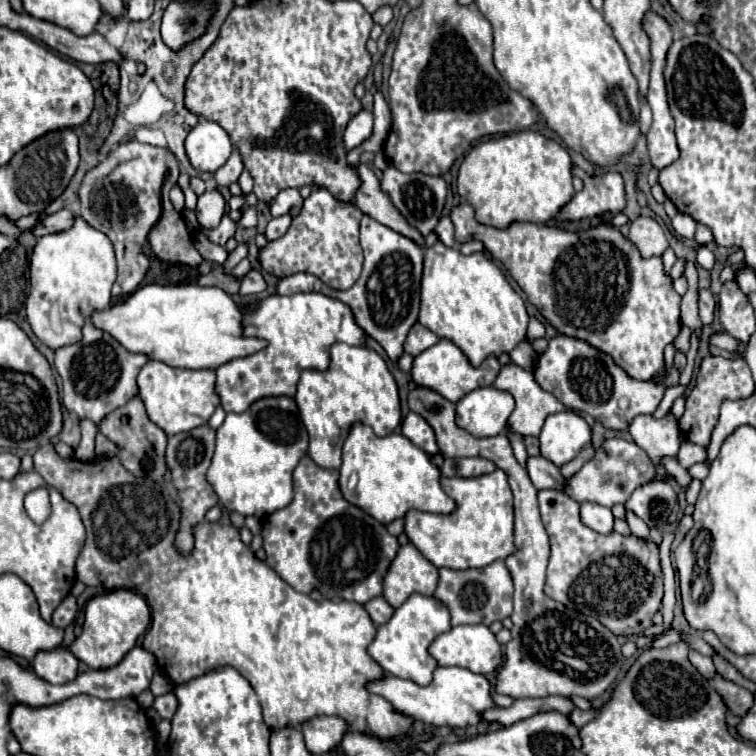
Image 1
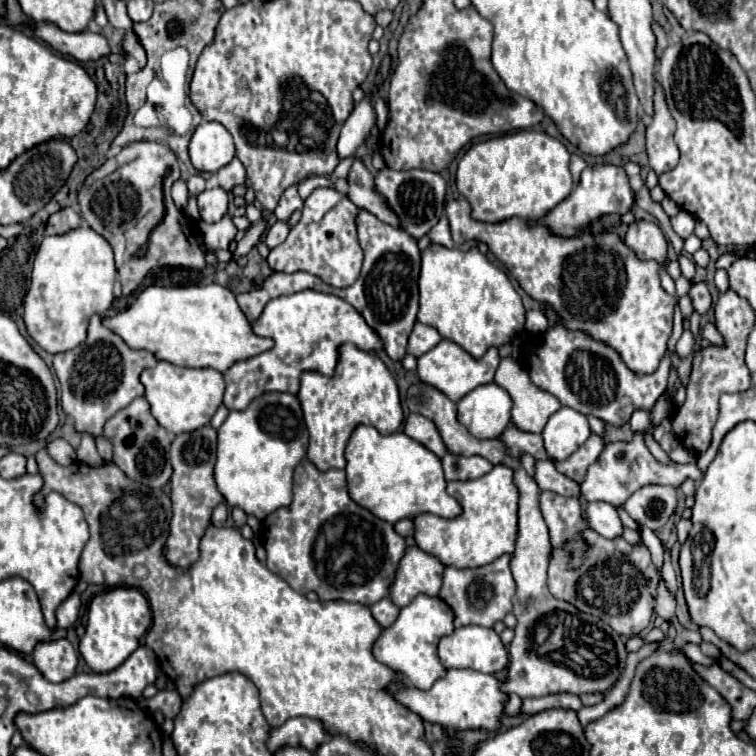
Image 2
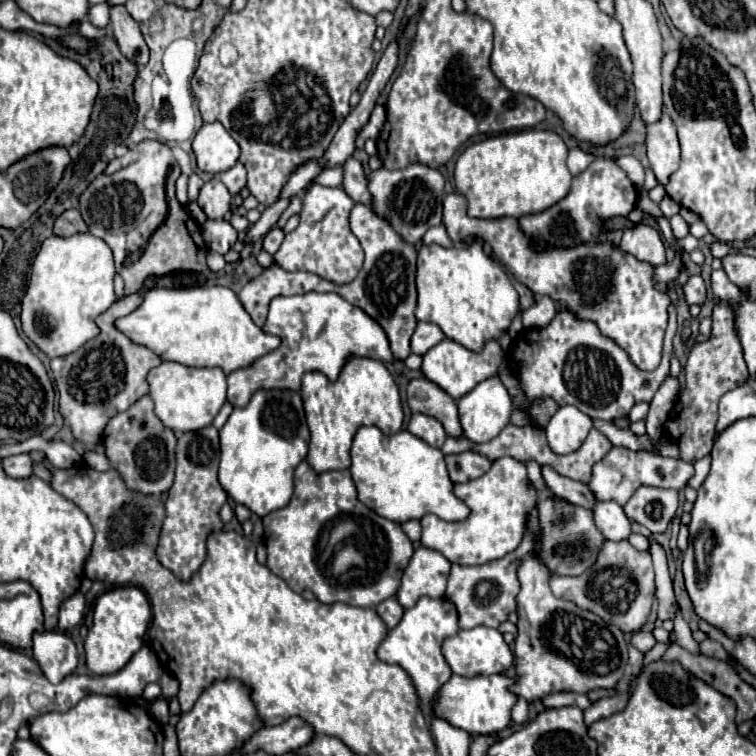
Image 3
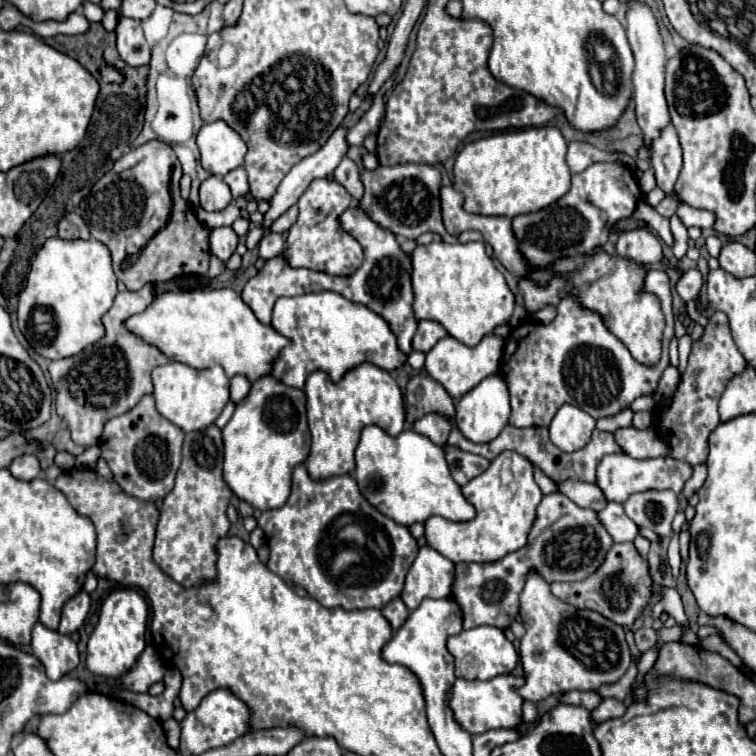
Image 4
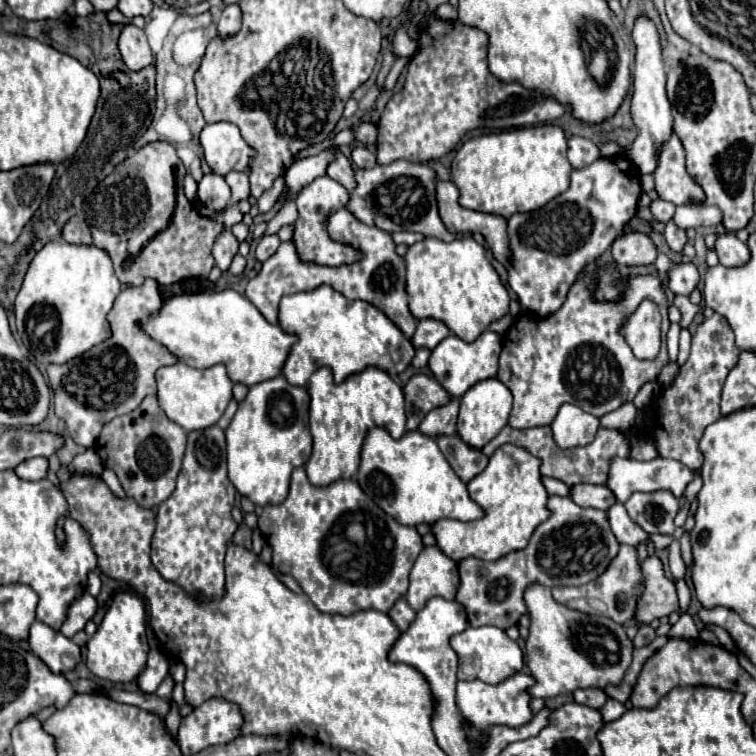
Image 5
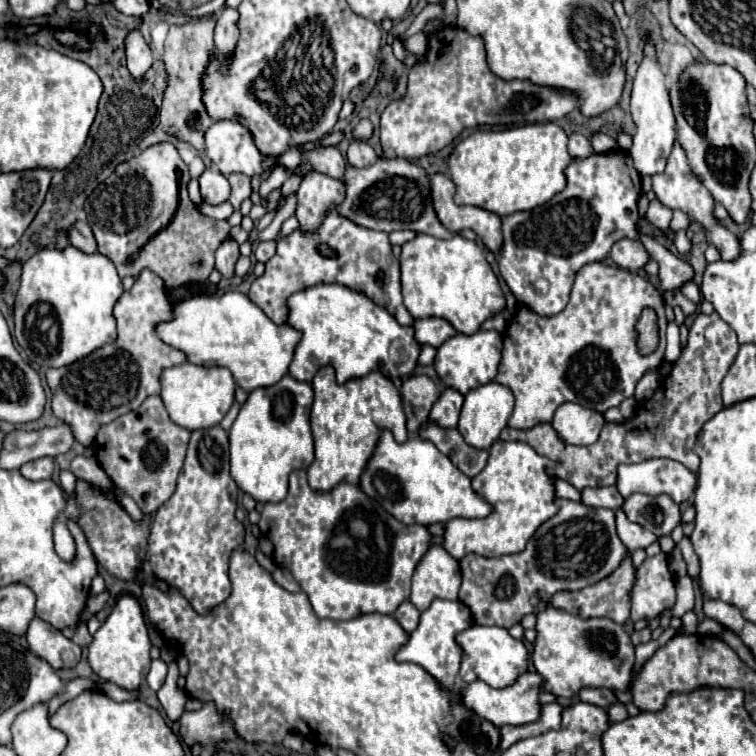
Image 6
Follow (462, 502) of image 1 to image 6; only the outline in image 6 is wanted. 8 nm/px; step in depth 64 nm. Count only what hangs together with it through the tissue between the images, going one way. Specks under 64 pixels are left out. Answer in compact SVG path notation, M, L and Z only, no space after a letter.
M496 440L490 448L486 468L472 478L474 490L494 506L494 512L482 520L454 518L446 522L444 548L456 560L466 556L468 552L486 558L522 552L526 542L538 530L538 526L558 512L558 506L554 504L556 478L548 474L548 468L552 466L556 466L556 462L548 460L546 456L540 456L536 450L532 450L532 446L524 442Z

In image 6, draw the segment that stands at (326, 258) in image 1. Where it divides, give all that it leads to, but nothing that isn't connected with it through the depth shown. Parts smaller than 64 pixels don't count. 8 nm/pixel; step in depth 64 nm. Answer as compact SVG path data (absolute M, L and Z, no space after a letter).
M308 172L296 192L298 206L296 218L300 220L302 230L316 230L328 210L336 208L344 200L342 180L330 178L320 172Z

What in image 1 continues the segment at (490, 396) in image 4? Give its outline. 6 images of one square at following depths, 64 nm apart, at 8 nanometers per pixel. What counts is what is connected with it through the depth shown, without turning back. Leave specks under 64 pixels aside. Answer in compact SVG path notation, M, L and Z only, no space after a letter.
M494 386L476 388L456 402L456 424L476 438L498 436L508 426L514 398Z

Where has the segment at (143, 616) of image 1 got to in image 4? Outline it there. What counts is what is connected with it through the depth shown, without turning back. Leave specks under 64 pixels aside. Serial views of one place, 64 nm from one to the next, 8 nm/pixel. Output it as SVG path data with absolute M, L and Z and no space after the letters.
M114 590L102 604L100 620L90 634L88 640L88 656L86 666L92 674L106 676L106 678L122 678L128 674L136 660L140 658L140 652L146 648L146 622L148 622L148 604L146 598L136 590Z

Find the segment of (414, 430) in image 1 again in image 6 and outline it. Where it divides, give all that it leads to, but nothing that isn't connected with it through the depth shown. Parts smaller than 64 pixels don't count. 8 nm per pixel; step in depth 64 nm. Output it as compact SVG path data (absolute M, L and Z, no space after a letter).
M446 386L444 392L440 394L440 398L436 400L436 404L430 412L430 418L436 420L442 428L454 428L458 424L462 404L464 404L464 396L458 390Z

